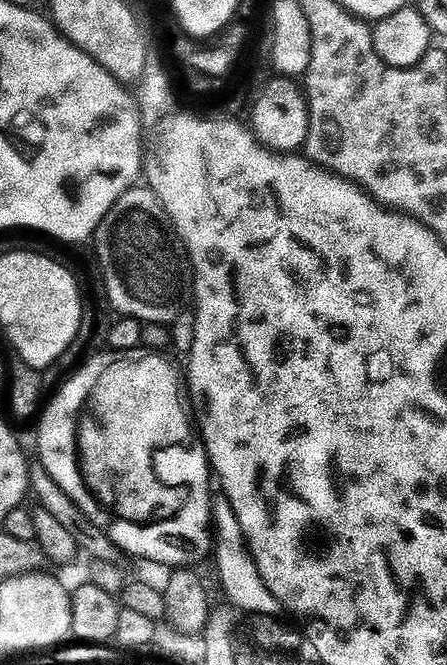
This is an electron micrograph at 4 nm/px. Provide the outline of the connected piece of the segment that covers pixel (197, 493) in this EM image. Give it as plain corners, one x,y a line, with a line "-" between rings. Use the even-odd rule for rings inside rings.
210,466
198,468
194,474
196,486
190,486
184,502
166,516
150,516
146,520
132,520
118,510
100,510
112,522
128,524
128,553
129,557
141,556
152,564
169,564
169,569
183,569
185,566
196,566
199,560
204,560
214,552
214,525
212,522
212,501
214,491
214,473
-
206,470
206,474
200,474
-
134,532
134,538
132,538

